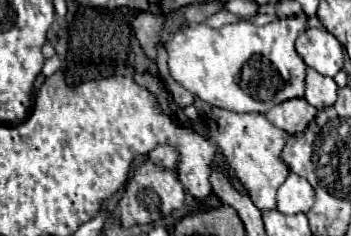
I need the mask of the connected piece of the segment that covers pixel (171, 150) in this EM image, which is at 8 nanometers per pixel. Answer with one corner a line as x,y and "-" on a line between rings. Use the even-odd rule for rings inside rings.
160,145
158,149
148,153
148,159
158,163
160,167
176,169
176,165
180,161
180,151
176,151
176,147
172,147
172,145

